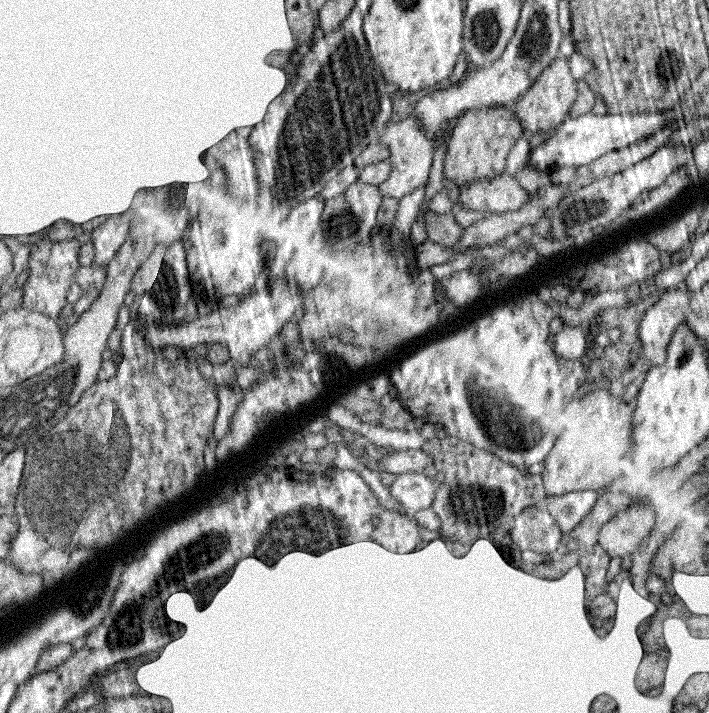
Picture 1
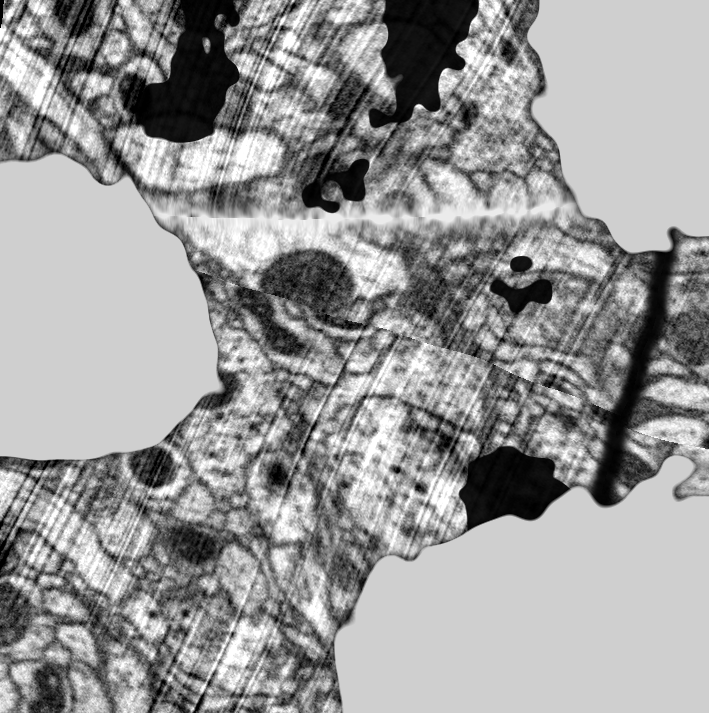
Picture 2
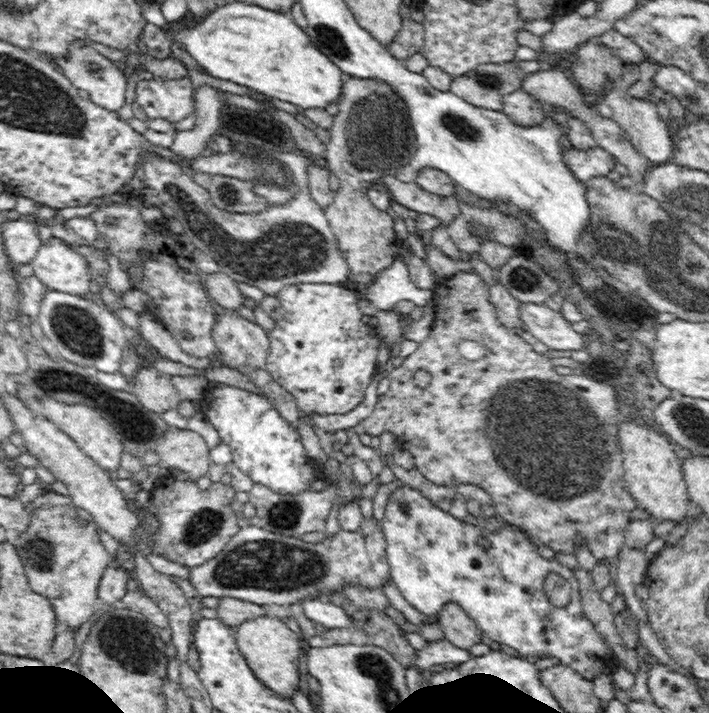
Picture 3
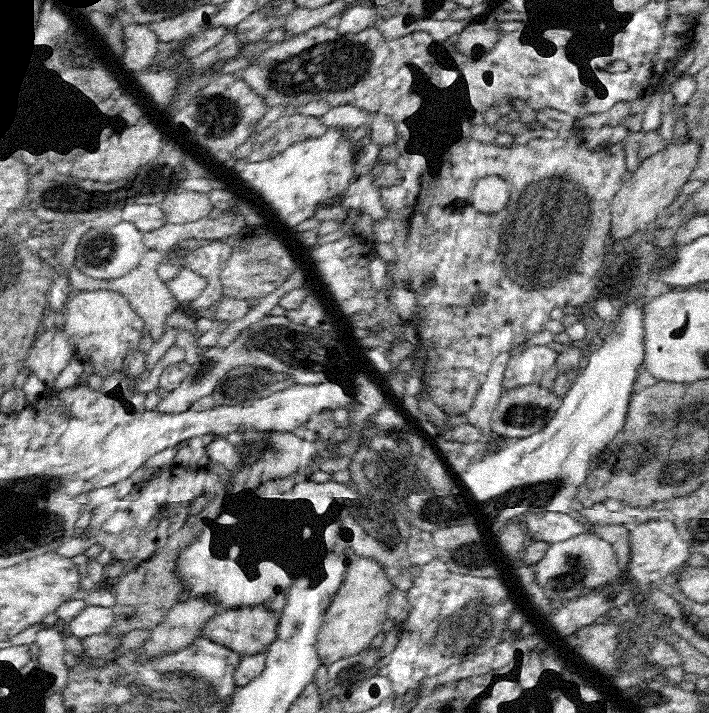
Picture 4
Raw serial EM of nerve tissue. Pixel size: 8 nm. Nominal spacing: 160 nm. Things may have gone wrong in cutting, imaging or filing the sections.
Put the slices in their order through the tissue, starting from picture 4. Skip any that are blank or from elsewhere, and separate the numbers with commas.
4, 3, 2, 1

